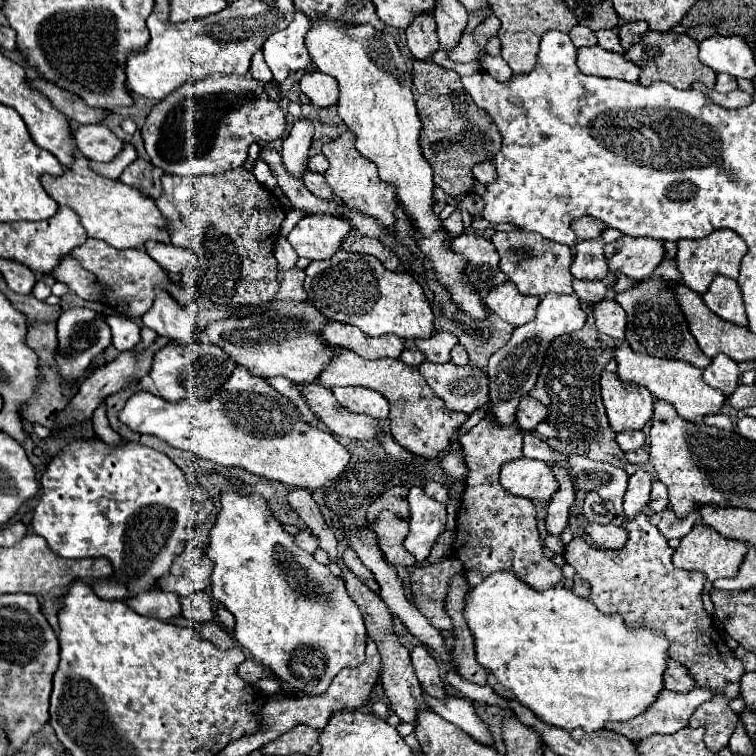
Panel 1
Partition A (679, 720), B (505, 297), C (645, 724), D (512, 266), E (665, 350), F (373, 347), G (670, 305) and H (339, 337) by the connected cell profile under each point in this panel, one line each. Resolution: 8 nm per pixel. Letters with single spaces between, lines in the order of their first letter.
A C
B
D
E G
F H

